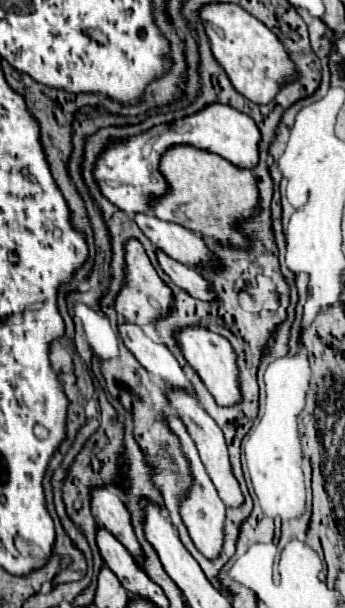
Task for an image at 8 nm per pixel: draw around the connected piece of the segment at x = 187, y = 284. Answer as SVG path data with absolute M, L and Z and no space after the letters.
M159 248L155 250L155 256L157 256L157 260L159 260L161 270L163 270L179 288L183 288L185 292L189 292L191 296L195 296L195 298L199 298L199 300L201 300L201 298L203 298L203 300L211 300L211 296L213 296L211 288L207 288L207 282L205 282L193 268L181 264L181 262L177 262L177 260L173 260L173 258L167 256L165 252L161 252Z

